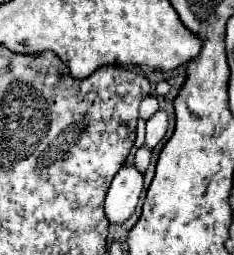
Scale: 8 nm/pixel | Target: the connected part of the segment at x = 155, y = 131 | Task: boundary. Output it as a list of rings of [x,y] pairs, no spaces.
[[[159,110],[153,118],[147,120],[147,136],[145,136],[145,142],[149,148],[155,148],[159,144],[159,140],[165,136],[167,132],[167,114],[163,110]]]

